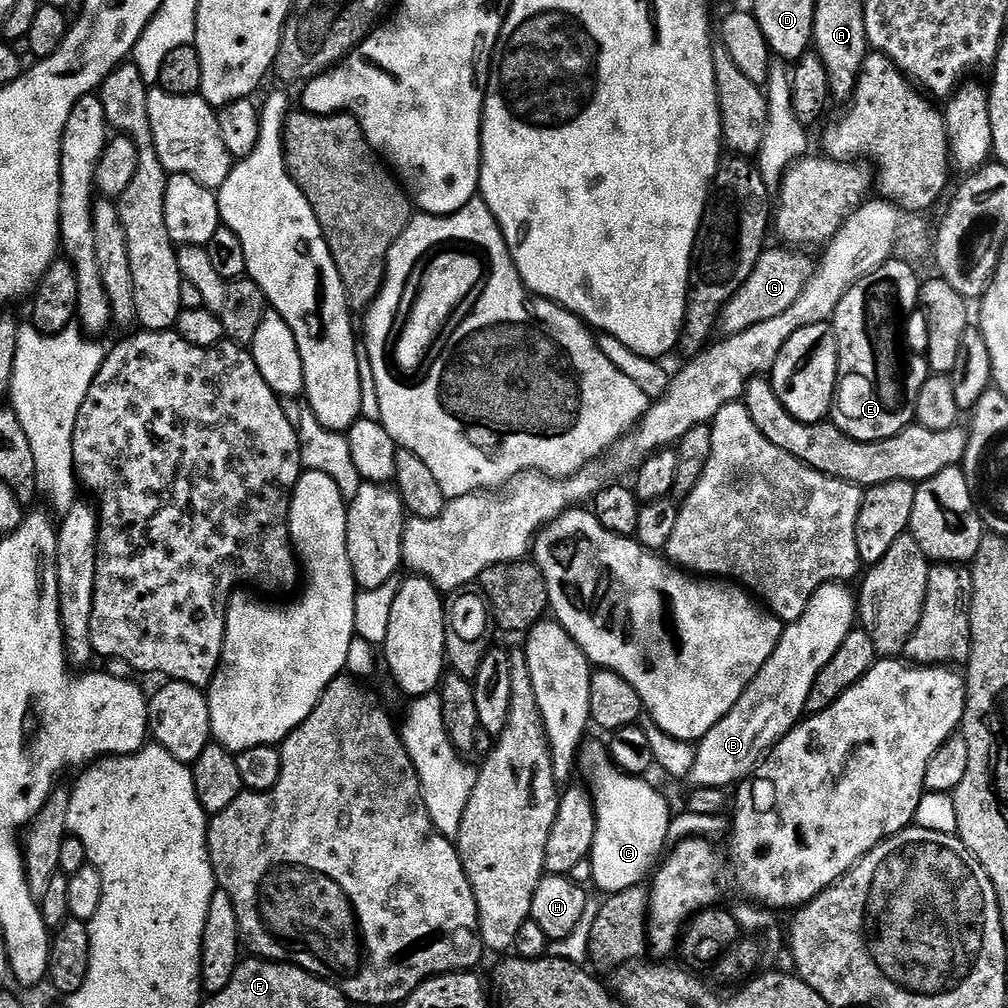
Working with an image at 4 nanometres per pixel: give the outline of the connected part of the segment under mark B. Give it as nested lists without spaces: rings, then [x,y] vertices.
[[[839,583],[823,584],[812,596],[802,618],[791,621],[780,636],[774,654],[738,698],[738,702],[699,741],[690,775],[696,788],[727,789],[747,780],[756,765],[805,715],[810,690],[818,674],[838,654],[838,646],[854,631],[858,600]]]

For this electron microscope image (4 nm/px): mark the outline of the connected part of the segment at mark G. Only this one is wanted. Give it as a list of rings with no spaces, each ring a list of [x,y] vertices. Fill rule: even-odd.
[[[788,246],[780,248],[769,247],[758,258],[750,278],[742,286],[734,298],[724,307],[720,315],[719,327],[729,336],[734,336],[744,330],[750,330],[750,326],[758,326],[758,322],[767,322],[769,318],[778,318],[785,310],[790,310],[794,302],[798,302],[800,295],[804,293],[809,280],[814,275],[814,260],[803,256],[803,251],[793,250]]]

